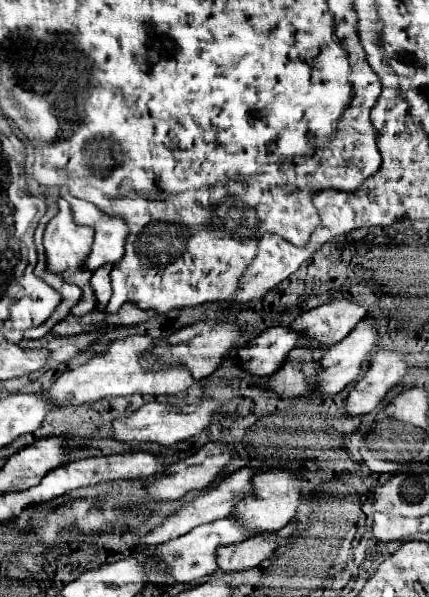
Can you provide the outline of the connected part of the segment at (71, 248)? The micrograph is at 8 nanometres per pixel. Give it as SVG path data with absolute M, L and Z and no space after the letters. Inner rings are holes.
M59 199L59 213L47 223L47 229L43 235L43 245L45 245L45 257L47 257L47 271L61 275L67 283L75 283L83 291L83 297L71 309L71 315L77 315L77 317L87 315L89 311L95 309L95 295L91 293L91 285L89 285L91 273L83 269L83 261L91 249L91 241L93 241L91 229L87 229L83 225L75 225L73 217L71 217L71 207L67 205L65 199Z

